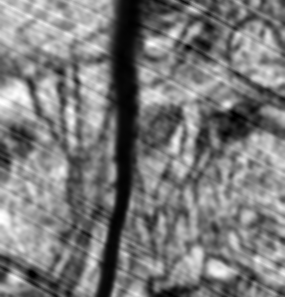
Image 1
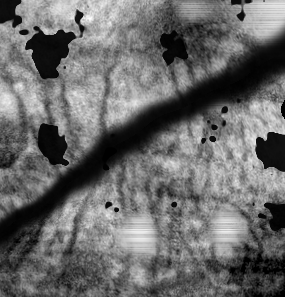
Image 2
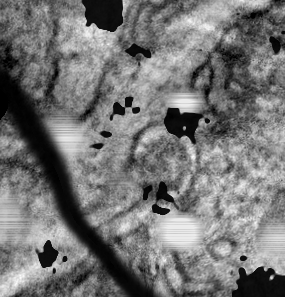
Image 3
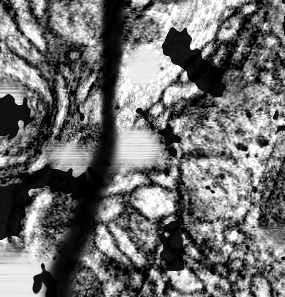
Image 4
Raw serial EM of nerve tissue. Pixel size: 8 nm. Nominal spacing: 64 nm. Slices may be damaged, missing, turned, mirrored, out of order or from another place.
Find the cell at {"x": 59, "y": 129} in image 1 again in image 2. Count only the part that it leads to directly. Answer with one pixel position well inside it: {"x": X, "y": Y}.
{"x": 32, "y": 90}

